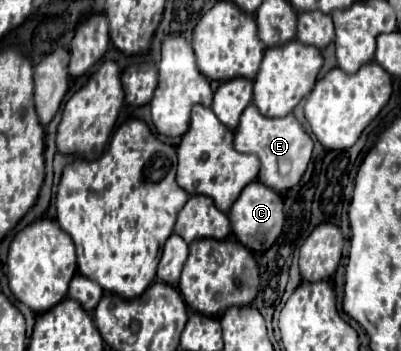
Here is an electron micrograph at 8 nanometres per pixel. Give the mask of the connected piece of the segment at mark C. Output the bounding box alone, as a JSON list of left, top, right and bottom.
[228,181,284,251]

